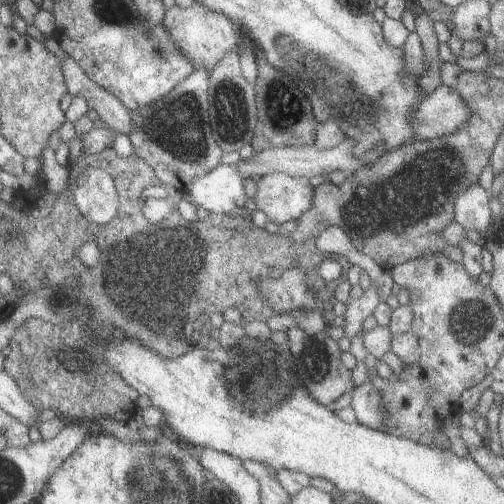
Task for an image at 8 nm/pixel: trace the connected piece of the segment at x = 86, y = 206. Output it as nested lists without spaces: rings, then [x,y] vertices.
[[[84,166],[74,182],[72,200],[80,214],[97,225],[106,225],[118,212],[113,178],[100,167]]]

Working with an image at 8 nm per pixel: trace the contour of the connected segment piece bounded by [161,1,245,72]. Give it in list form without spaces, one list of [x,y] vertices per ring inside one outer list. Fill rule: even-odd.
[[[196,1],[186,8],[176,4],[170,6],[165,10],[161,23],[168,28],[172,42],[176,44],[176,48],[182,50],[195,70],[206,68],[207,72],[210,72],[224,58],[226,52],[238,50],[239,45],[245,40],[233,22],[222,12],[210,10],[208,6]]]

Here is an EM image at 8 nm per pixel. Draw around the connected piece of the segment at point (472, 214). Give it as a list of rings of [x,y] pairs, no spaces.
[[[479,183],[468,186],[464,192],[458,192],[449,207],[454,214],[453,222],[465,230],[484,234],[493,220],[489,206],[491,197],[489,190],[482,188]]]

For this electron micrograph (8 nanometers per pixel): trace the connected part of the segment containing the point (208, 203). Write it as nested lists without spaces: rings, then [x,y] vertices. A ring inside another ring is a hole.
[[[236,165],[218,166],[188,184],[184,194],[192,198],[194,204],[202,206],[208,212],[222,212],[235,215],[236,210],[244,207],[248,197],[244,192],[244,179]]]

